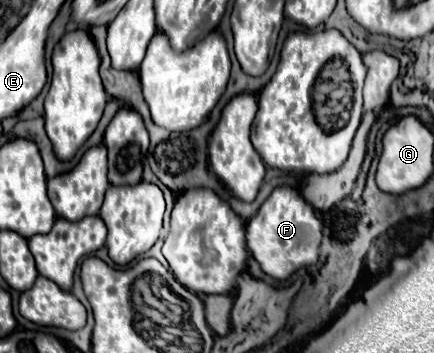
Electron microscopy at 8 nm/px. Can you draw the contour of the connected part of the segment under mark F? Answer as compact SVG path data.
M276 187L258 213L246 223L246 241L252 257L260 263L260 269L272 279L284 281L300 267L314 265L318 261L322 223L312 205L308 205L296 189Z

